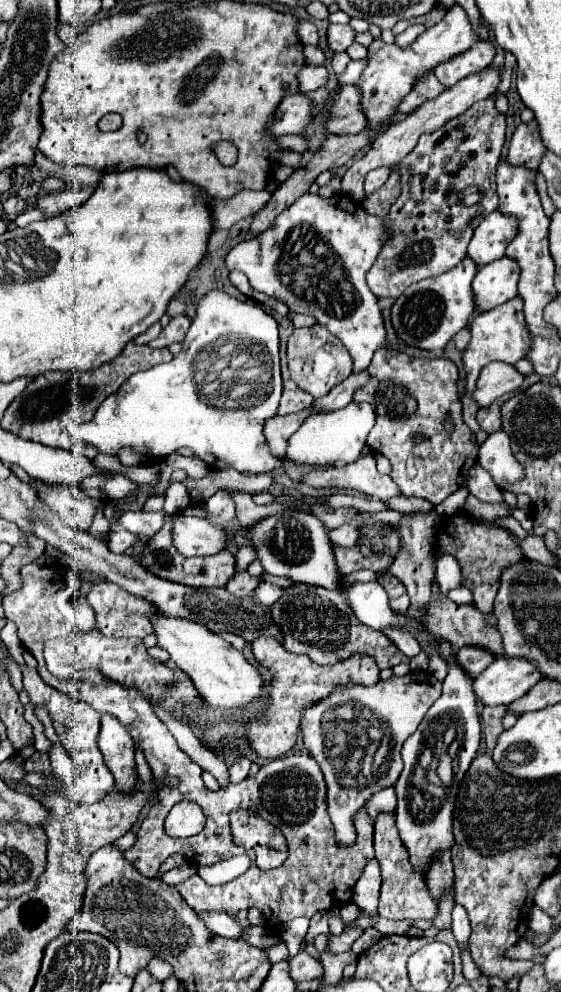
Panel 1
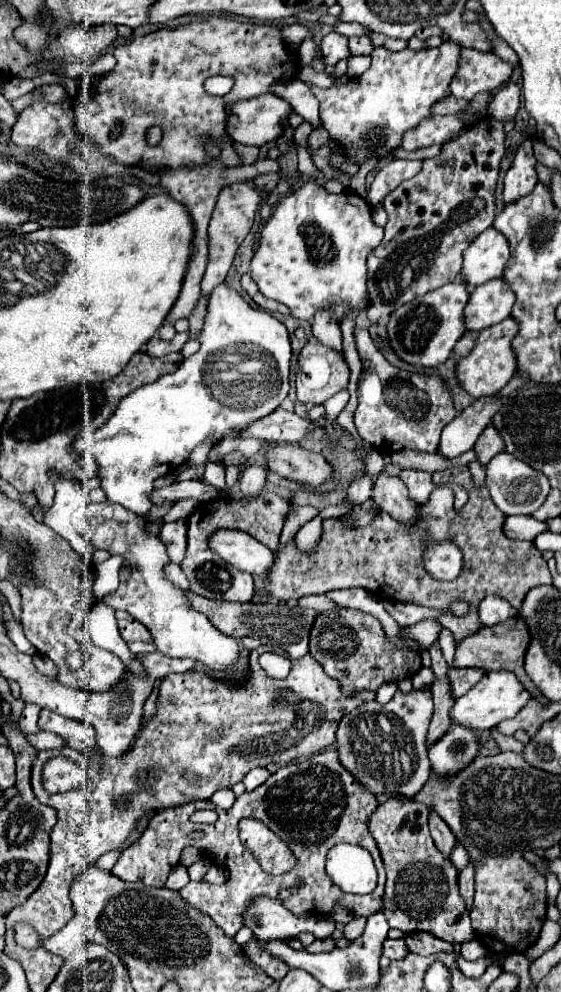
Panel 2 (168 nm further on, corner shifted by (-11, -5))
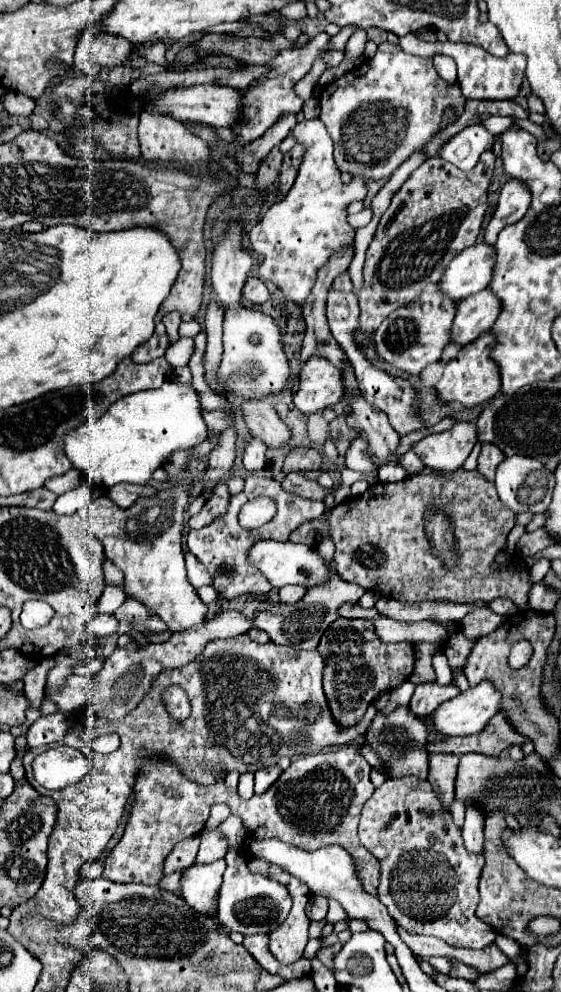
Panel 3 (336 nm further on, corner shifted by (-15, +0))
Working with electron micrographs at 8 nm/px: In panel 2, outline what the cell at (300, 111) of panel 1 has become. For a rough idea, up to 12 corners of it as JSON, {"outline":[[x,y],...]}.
{"outline":[[275,94],[227,110],[235,142],[265,146],[283,134],[291,104]]}

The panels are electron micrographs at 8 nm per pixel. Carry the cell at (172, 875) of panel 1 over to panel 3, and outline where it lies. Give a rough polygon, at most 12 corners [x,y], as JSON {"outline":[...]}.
{"outline":[[181,871],[163,877],[159,887],[163,891],[179,889]]}

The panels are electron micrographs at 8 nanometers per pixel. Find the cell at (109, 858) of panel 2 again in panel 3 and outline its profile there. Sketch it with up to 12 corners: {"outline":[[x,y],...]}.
{"outline":[[86,862],[79,870],[80,879],[95,879],[103,872],[103,862]]}

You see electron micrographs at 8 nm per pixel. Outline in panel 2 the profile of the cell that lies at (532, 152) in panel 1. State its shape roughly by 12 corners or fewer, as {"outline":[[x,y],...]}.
{"outline":[[531,138],[507,170],[503,200],[515,202],[539,182]]}

